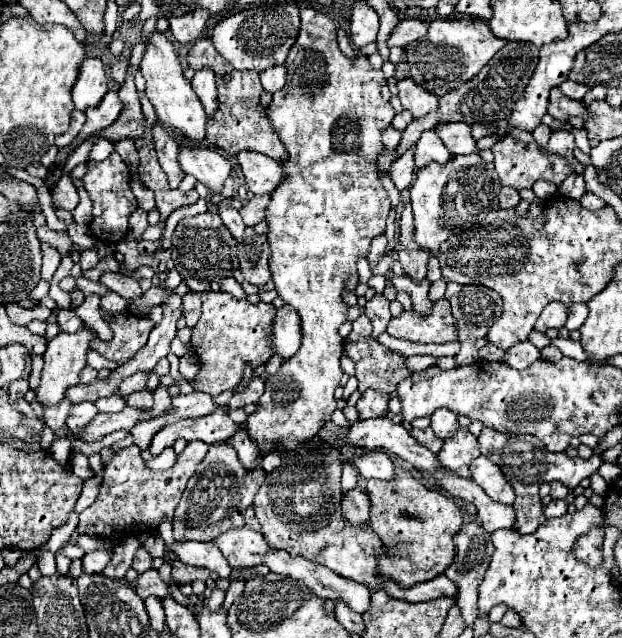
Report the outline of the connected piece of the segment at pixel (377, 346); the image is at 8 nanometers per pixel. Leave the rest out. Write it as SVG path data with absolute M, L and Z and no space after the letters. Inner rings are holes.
M362 338L358 342L344 342L343 354L356 364L358 390L384 390L393 394L400 380L406 380L412 372L406 366L406 358L390 352L376 338Z

